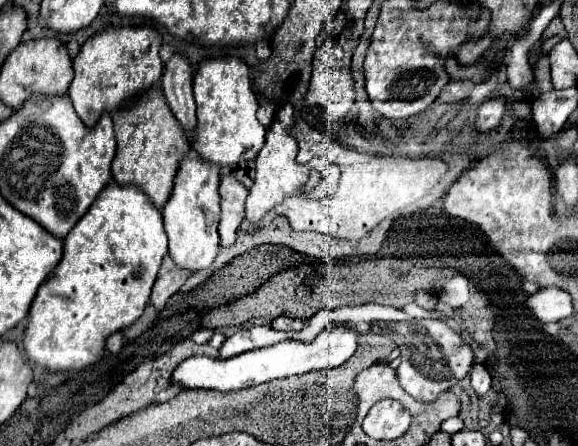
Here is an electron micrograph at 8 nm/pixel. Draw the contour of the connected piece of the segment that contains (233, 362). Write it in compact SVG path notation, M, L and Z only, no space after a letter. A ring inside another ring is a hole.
M339 324L339 326L329 326L329 328L321 330L315 336L315 340L311 340L311 342L283 340L279 344L273 344L273 346L267 346L261 350L253 350L253 352L245 352L245 354L227 358L227 360L193 356L193 358L187 358L185 362L181 362L181 366L177 366L177 370L173 372L173 384L179 384L183 388L213 388L213 390L229 392L229 390L241 390L247 386L263 384L263 382L269 382L275 378L305 374L311 370L337 368L355 354L359 336L361 334L357 330Z

